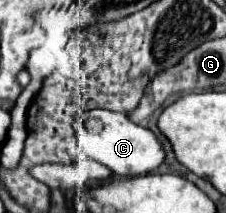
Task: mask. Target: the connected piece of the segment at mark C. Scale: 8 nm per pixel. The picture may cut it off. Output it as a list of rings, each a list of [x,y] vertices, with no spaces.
[[[101,108],[99,110],[87,110],[75,118],[73,128],[75,128],[81,150],[89,158],[105,164],[117,176],[149,174],[157,166],[161,166],[165,160],[163,146],[159,144],[155,134],[149,128],[133,124],[125,114],[101,110]]]

